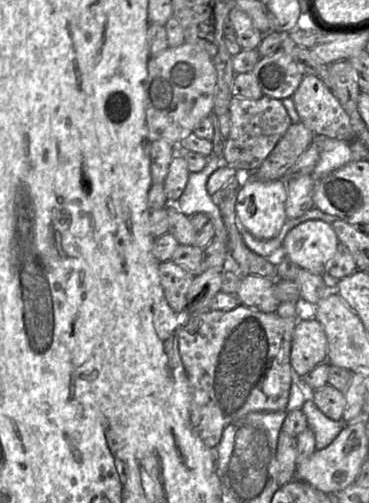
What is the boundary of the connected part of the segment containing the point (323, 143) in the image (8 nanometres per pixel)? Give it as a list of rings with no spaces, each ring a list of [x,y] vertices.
[[[315,136],[313,144],[317,144],[320,150],[320,158],[312,174],[315,180],[353,161],[350,141]]]

